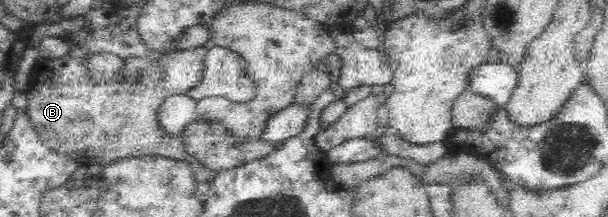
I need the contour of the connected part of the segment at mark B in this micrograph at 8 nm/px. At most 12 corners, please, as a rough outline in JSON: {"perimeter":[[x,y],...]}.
{"perimeter":[[209,45],[125,59],[99,83],[89,54],[41,55],[25,115],[81,166],[158,156],[205,168],[162,130],[160,106],[203,77]]}

